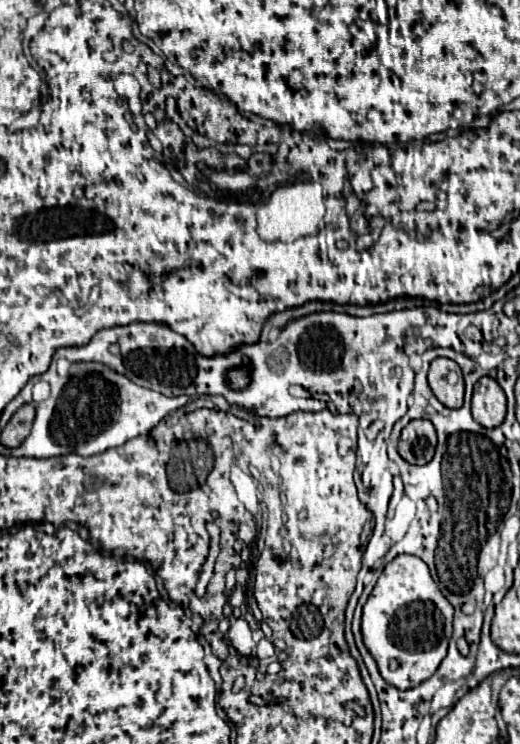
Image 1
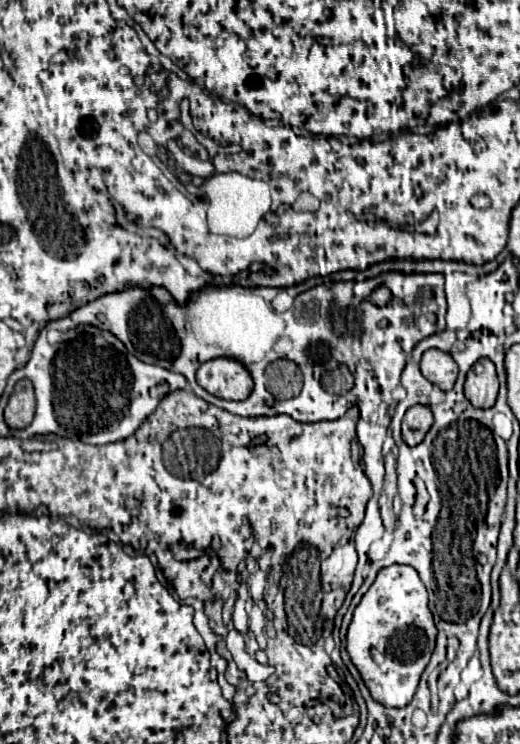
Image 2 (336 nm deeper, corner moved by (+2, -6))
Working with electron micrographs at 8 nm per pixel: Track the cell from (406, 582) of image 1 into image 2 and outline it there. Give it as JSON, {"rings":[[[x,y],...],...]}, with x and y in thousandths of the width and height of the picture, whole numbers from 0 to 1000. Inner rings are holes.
{"rings":[[[754,758],[735,763],[681,820],[665,852],[665,874],[719,941],[738,949],[781,949],[838,868],[838,839],[823,817],[823,796],[796,763]]]}

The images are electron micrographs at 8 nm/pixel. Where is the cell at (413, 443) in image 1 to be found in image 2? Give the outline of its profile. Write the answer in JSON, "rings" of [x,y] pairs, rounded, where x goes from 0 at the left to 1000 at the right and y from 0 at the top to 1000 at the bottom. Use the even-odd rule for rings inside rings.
{"rings":[[[792,546],[781,556],[777,556],[777,565],[773,565],[773,589],[777,594],[792,602],[792,599],[804,599],[819,581],[827,578],[835,562],[831,562],[831,554],[819,548],[819,546]]]}

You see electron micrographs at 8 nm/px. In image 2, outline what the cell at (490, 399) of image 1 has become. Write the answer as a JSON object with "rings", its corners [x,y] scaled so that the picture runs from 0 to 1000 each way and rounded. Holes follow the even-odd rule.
{"rings":[[[938,481],[919,484],[892,516],[892,530],[908,540],[912,548],[946,548],[958,532],[958,508],[954,508],[954,495]]]}

